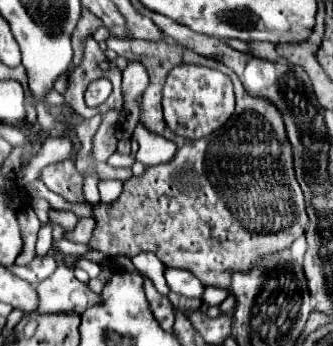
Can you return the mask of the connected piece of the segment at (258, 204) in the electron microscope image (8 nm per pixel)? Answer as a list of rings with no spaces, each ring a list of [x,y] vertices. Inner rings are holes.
[[[105,40],[107,48],[115,50],[119,56],[127,58],[129,62],[139,60],[147,72],[149,72],[149,86],[143,92],[141,100],[141,122],[147,130],[165,136],[177,144],[175,158],[165,164],[147,166],[143,176],[131,176],[125,180],[125,188],[113,204],[93,204],[93,218],[95,218],[95,230],[93,238],[115,238],[115,230],[123,230],[119,236],[119,242],[114,246],[100,246],[101,252],[109,257],[127,256],[134,257],[139,252],[153,252],[165,266],[191,270],[203,286],[215,286],[215,288],[227,288],[231,282],[231,274],[237,270],[249,270],[253,264],[257,264],[265,254],[279,252],[283,248],[289,248],[291,242],[297,236],[305,234],[305,228],[309,224],[303,192],[295,180],[293,172],[293,150],[285,134],[283,118],[279,110],[269,104],[269,100],[253,98],[245,92],[237,76],[219,64],[217,60],[209,60],[205,56],[199,56],[187,48],[179,48],[171,42],[147,42],[147,40]],[[171,60],[201,60],[201,66],[219,70],[231,78],[231,82],[237,82],[237,112],[231,120],[227,120],[217,132],[201,138],[201,140],[185,140],[181,136],[175,136],[165,120],[161,110],[161,98],[163,98],[163,84],[167,74],[171,72]]]

